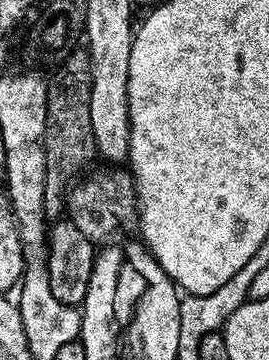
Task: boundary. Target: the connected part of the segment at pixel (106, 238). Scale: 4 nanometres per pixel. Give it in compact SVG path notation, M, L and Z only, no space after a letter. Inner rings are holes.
M93 170L92 179L84 177L73 183L66 200L67 218L78 225L78 229L90 242L97 245L107 245L119 240L123 231L135 232L138 227L138 196L136 180L133 179L131 170L108 170L112 171Z

